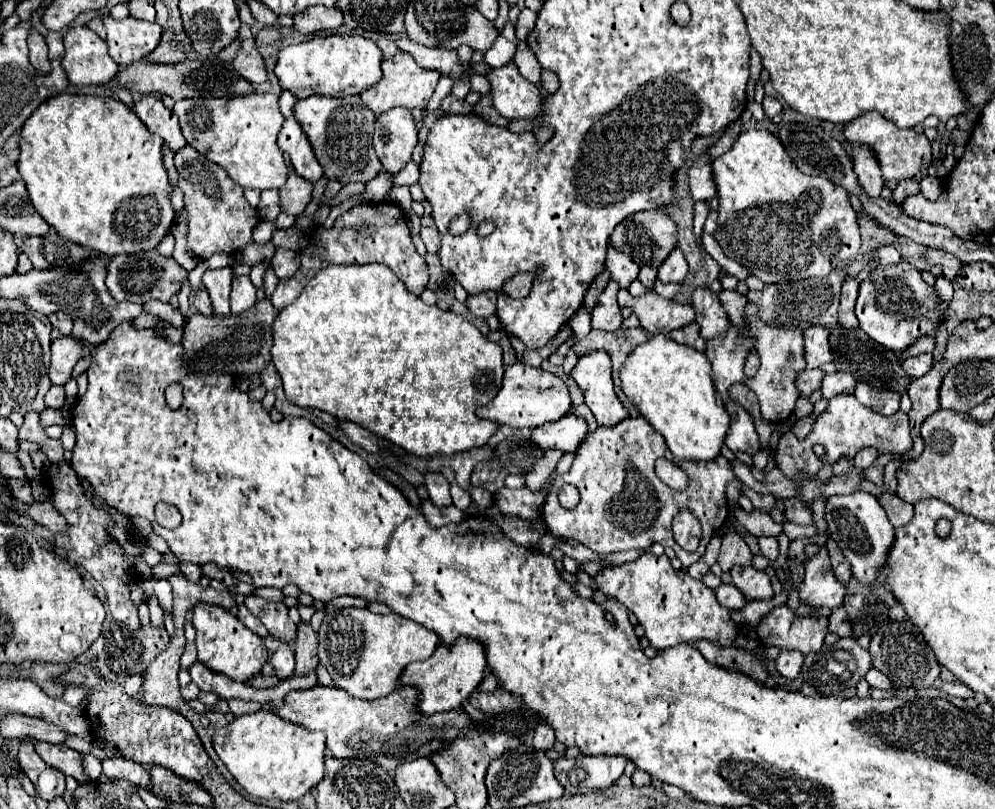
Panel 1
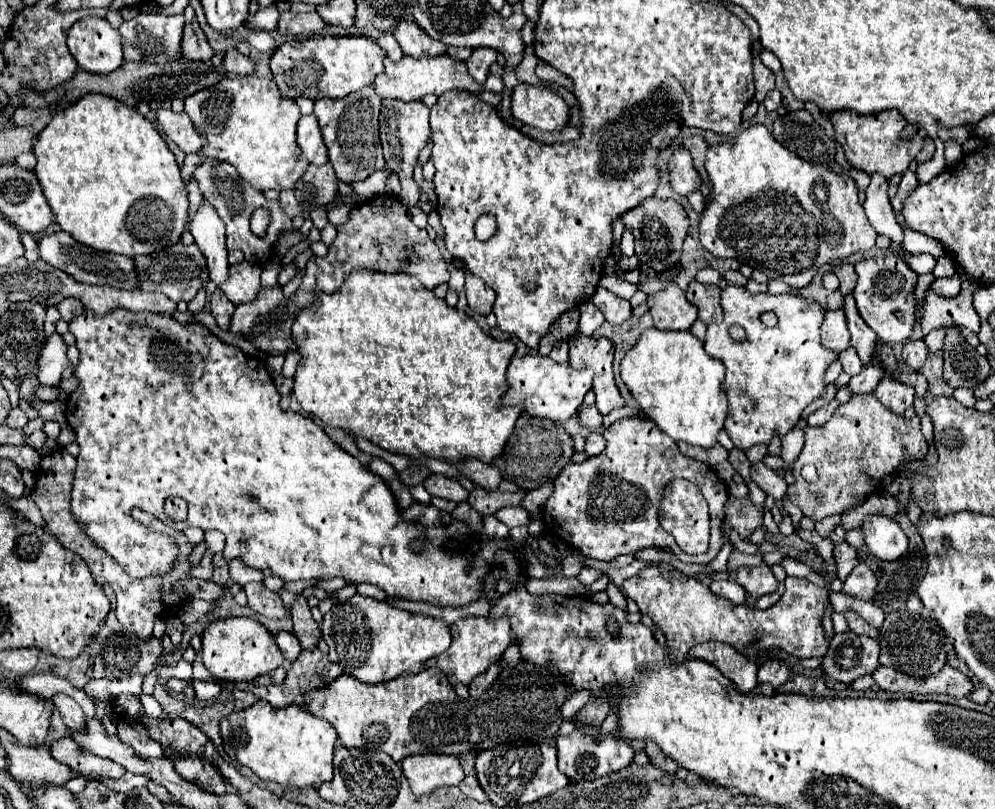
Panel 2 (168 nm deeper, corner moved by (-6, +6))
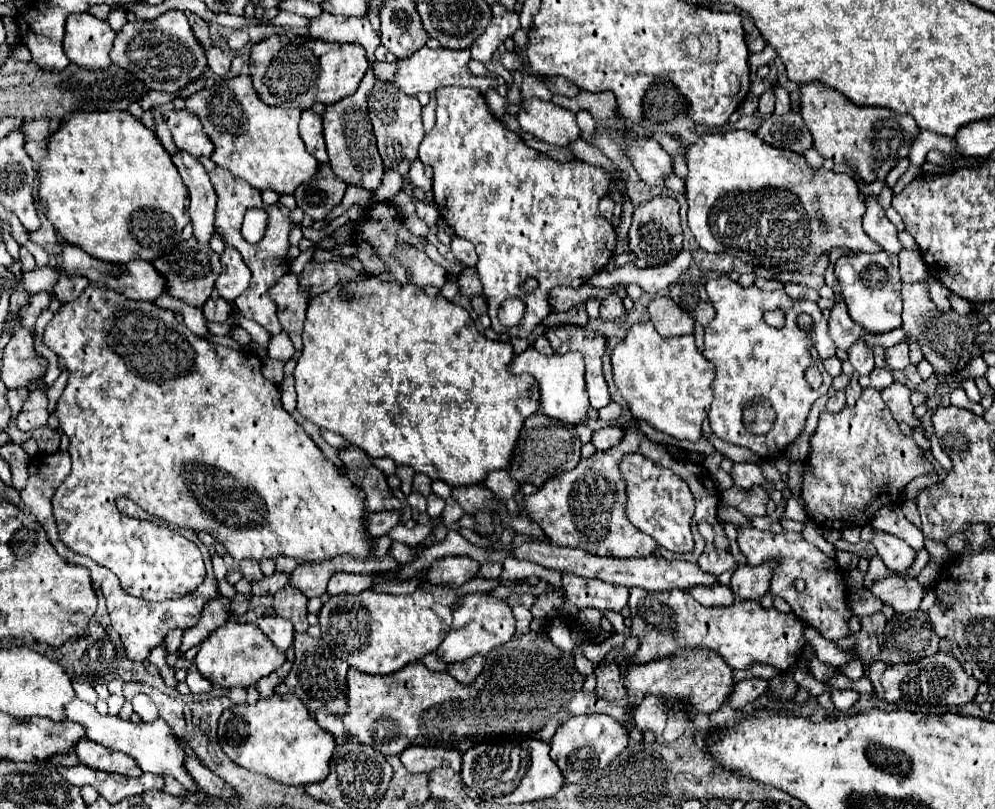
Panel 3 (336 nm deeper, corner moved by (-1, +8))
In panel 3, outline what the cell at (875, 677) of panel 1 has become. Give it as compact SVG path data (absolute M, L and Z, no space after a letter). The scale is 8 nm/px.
M939 651L937 655L929 655L923 661L915 661L915 663L885 665L883 661L873 661L873 665L867 667L867 677L873 683L875 695L889 703L897 703L905 699L905 701L915 701L917 705L963 707L975 699L979 687L979 681L973 675L965 673L965 669L955 659L955 655L945 651Z

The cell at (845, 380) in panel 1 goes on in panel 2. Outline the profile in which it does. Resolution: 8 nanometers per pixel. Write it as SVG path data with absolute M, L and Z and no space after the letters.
M864 367L858 375L854 375L848 383L848 389L852 393L872 393L872 389L878 385L878 381L884 377L884 371L880 367Z

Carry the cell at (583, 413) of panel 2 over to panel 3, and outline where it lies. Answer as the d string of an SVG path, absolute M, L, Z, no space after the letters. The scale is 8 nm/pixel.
M611 401L607 407L603 407L603 409L599 411L599 417L601 417L603 421L615 421L621 413L623 413L623 407L621 407L619 403Z

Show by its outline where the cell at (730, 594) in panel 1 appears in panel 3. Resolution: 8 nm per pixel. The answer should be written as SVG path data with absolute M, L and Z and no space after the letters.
M715 583L711 587L697 585L697 587L689 589L689 595L697 603L701 603L703 607L721 607L721 605L731 605L735 601L731 589L725 587L725 585L721 585L721 583Z

